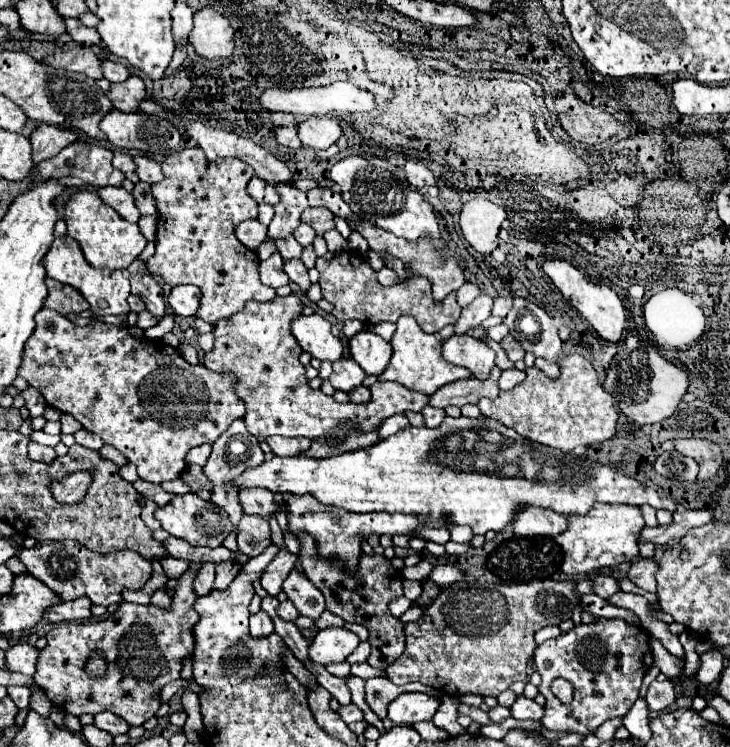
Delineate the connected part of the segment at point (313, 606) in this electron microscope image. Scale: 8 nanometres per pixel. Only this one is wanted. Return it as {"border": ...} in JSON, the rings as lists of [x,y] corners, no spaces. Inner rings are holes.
{"border":[[[292,570],[288,574],[288,578],[284,580],[282,588],[284,588],[288,600],[296,606],[300,616],[308,616],[316,622],[322,616],[322,612],[326,610],[322,592],[304,574]]]}

